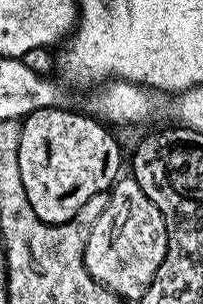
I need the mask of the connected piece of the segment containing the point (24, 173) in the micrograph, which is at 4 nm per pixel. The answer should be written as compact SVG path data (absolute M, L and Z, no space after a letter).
M70 109L37 110L20 122L20 180L24 180L32 212L50 226L79 217L89 207L92 196L107 193L123 173L122 150L105 130L107 127L97 117L89 118Z

